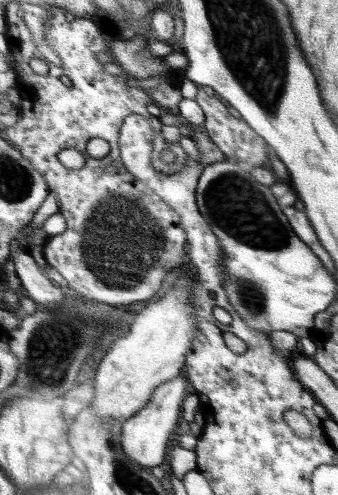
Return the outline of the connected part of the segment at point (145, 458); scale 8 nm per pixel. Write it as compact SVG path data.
M184 371L174 379L159 385L152 394L151 401L145 405L134 417L127 419L121 426L121 446L124 453L141 467L150 468L159 466L167 457L170 434L175 433L180 422L180 404L183 403L184 391L188 381Z

